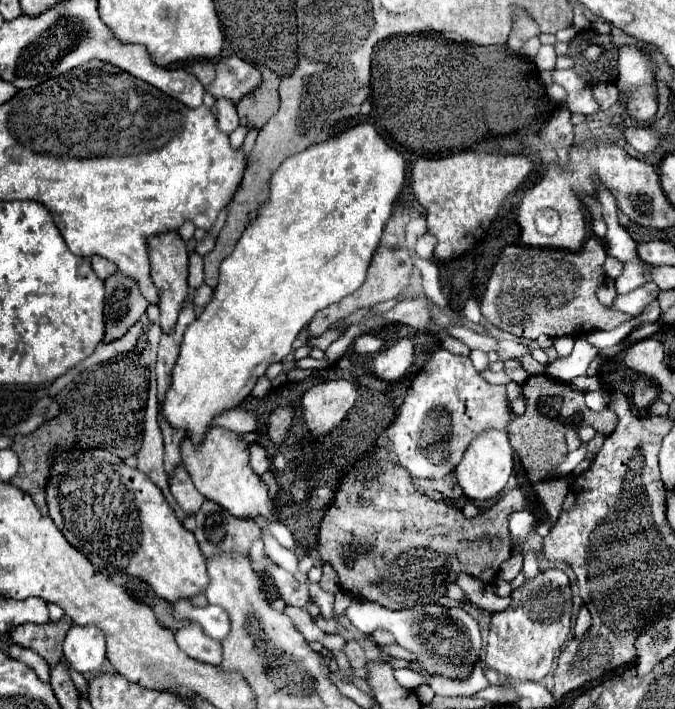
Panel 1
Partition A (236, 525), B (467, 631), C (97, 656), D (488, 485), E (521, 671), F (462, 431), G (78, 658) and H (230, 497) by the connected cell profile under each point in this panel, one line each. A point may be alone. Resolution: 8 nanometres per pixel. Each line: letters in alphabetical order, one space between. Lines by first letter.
A
B
C G
D
E
F
H

